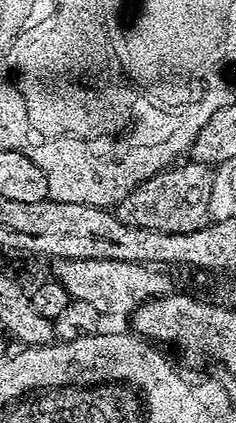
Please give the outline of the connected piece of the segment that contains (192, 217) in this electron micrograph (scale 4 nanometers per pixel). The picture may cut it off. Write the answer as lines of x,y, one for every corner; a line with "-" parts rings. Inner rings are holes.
193,159
187,163
161,167
148,180
143,180
137,188
130,190
130,194
126,194
126,198
122,198
122,202
116,204
116,217
126,222
126,226
142,226
146,230
178,234
193,232
208,225
210,194
214,187
213,169

